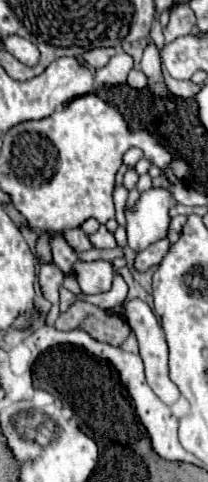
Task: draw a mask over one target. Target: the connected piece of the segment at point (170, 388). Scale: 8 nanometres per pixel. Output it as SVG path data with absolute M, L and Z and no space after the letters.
M130 299L126 305L126 321L130 325L130 329L136 333L138 337L138 345L140 345L140 357L144 361L146 367L146 379L148 385L152 387L152 391L166 403L166 405L174 405L180 397L178 387L170 381L168 377L168 343L164 339L164 331L160 327L160 323L156 321L156 315L152 313L152 309L142 301L142 299Z

